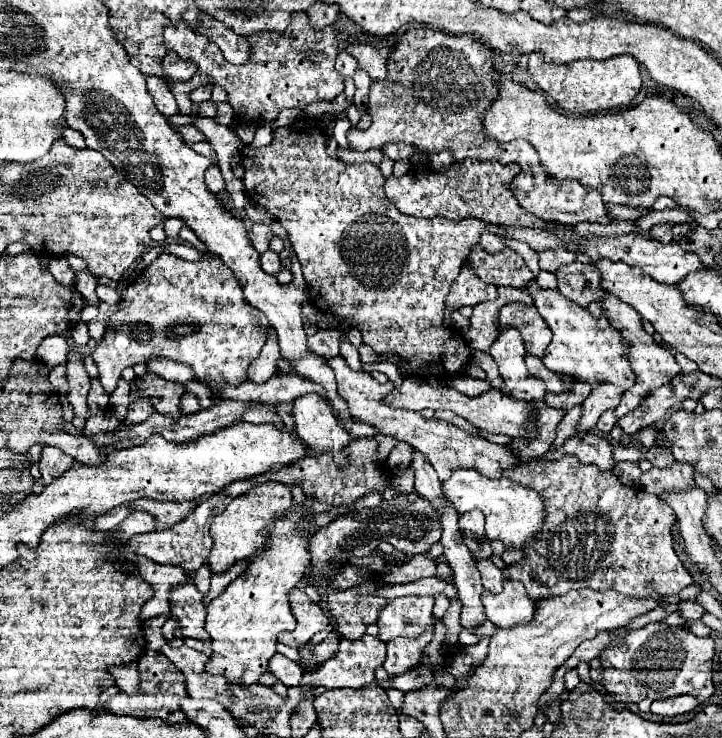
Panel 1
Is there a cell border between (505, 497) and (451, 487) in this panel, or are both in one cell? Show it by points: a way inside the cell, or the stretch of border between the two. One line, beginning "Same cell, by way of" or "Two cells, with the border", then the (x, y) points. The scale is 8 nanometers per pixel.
Same cell, by way of (505, 496)

